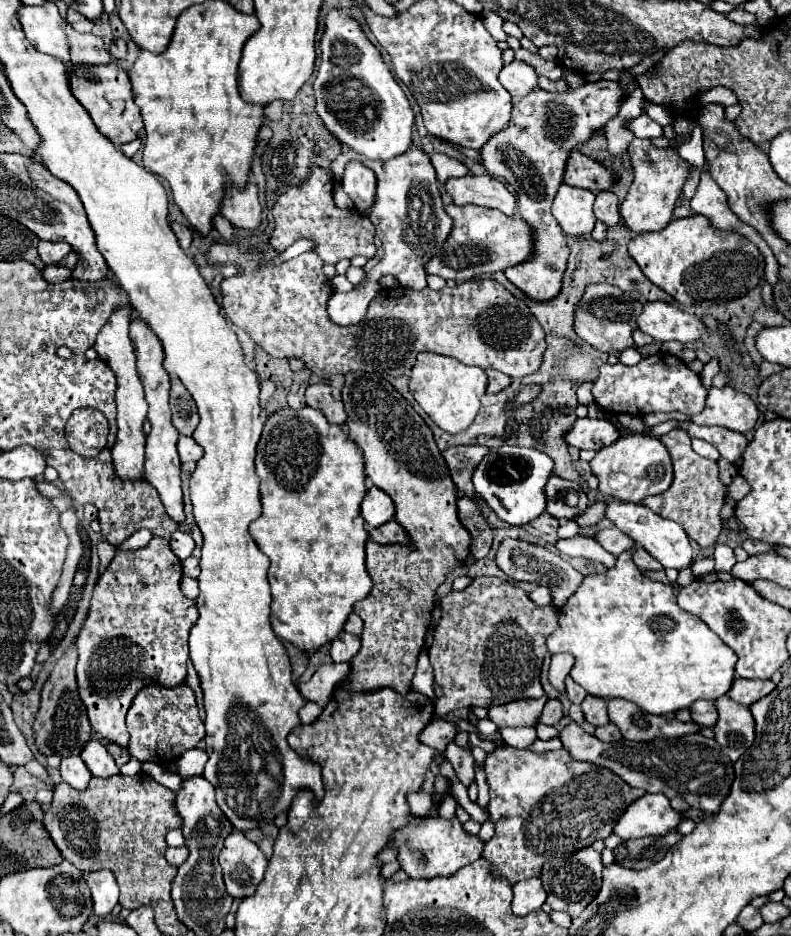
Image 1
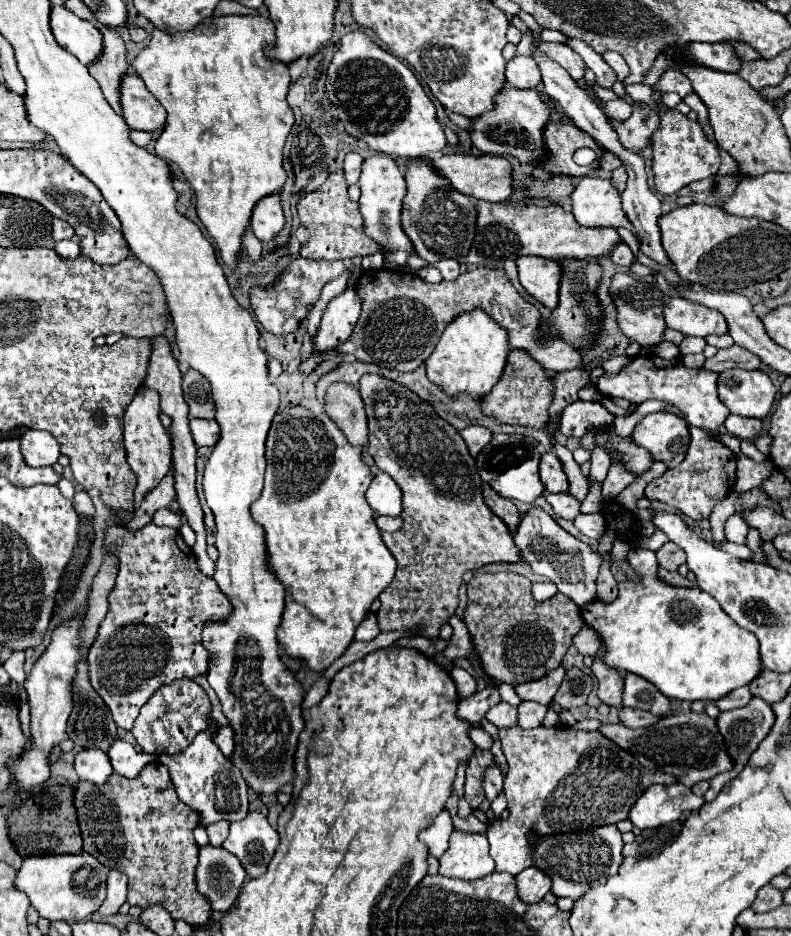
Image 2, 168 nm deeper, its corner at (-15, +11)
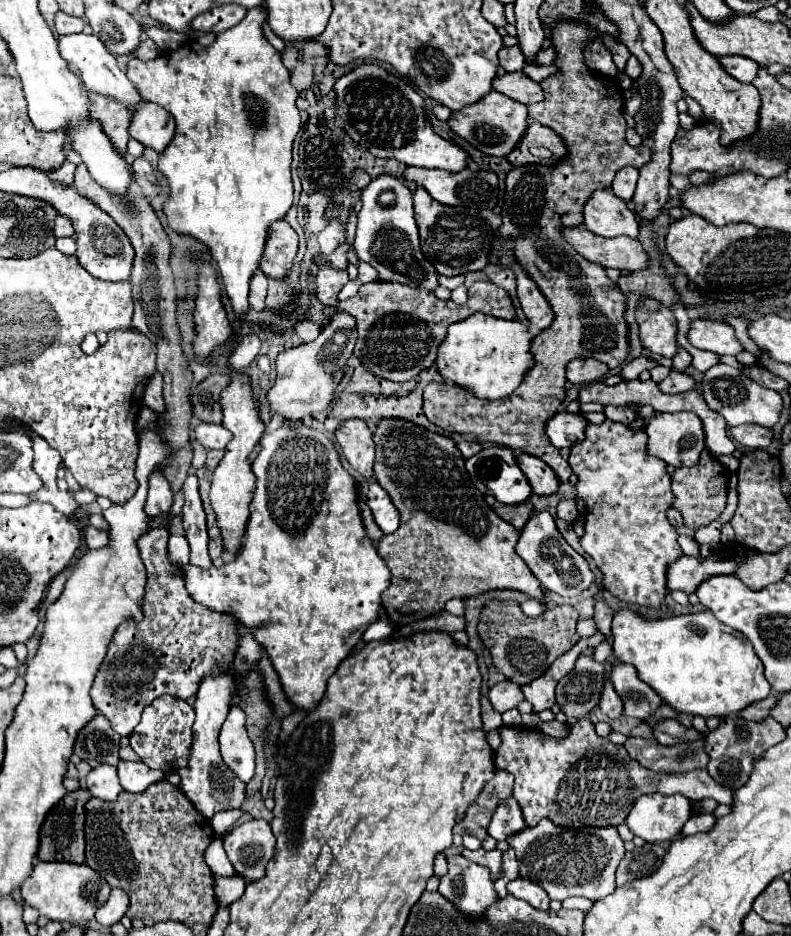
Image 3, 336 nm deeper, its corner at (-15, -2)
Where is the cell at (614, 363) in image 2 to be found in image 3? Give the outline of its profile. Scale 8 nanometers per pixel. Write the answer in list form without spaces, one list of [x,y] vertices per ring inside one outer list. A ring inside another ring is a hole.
[[[637,357],[637,359],[631,359],[629,363],[625,363],[619,371],[617,371],[617,375],[623,379],[623,381],[633,381],[633,379],[637,379],[639,377],[639,373],[641,371],[651,371],[653,367],[657,367],[657,365],[661,365],[659,361],[655,361],[655,359],[651,359],[651,357]]]

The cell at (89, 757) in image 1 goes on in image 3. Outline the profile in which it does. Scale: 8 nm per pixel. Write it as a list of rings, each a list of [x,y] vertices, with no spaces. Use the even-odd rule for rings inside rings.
[[[119,761],[117,765],[119,771],[119,781],[121,787],[129,793],[143,793],[151,783],[165,779],[163,771],[155,771],[147,765],[143,765],[141,761],[133,763],[133,761]]]

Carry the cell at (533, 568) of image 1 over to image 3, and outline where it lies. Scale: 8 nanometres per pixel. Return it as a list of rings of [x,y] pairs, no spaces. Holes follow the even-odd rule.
[[[547,511],[535,513],[529,517],[525,527],[521,529],[521,537],[515,547],[517,555],[529,565],[531,573],[541,581],[547,591],[553,591],[565,599],[581,595],[595,583],[595,573],[591,571],[587,559],[579,555],[557,531],[553,517]]]

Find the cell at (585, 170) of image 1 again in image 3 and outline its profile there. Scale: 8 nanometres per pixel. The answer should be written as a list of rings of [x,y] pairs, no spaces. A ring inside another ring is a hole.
[[[533,121],[517,145],[515,151],[507,155],[511,165],[557,165],[563,157],[567,157],[567,147],[563,139],[555,135],[551,129]]]

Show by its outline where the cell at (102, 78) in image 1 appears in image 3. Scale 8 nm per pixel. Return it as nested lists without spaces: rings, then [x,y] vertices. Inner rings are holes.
[[[143,101],[143,105],[133,113],[129,135],[145,147],[161,153],[175,135],[175,119],[167,109]]]

